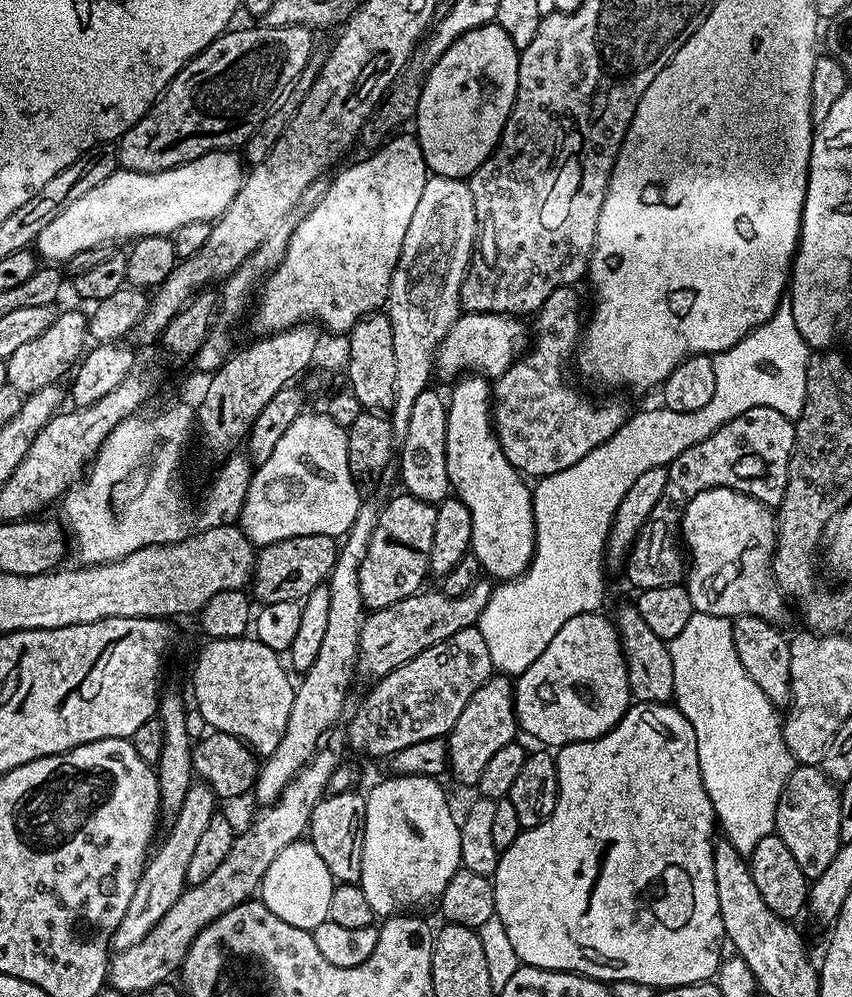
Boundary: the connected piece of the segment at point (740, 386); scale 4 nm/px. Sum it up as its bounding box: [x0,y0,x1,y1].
[478,299,809,678]

